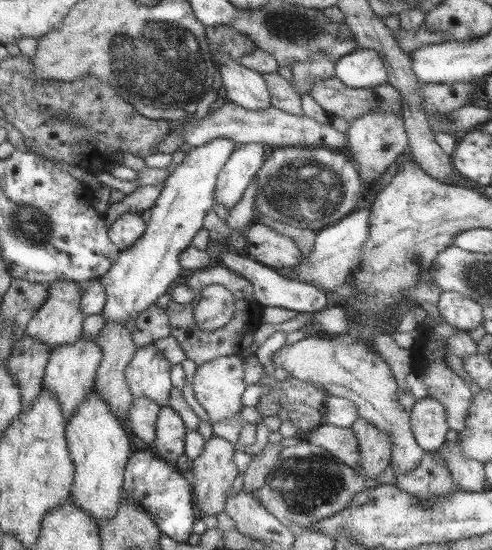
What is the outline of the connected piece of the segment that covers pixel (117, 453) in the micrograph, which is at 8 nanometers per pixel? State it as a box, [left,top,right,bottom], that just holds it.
[67,390,132,522]

